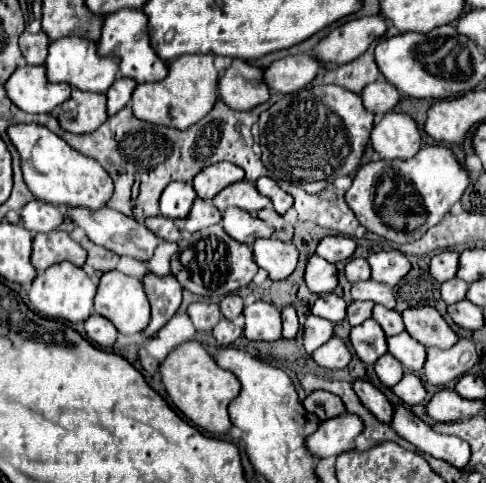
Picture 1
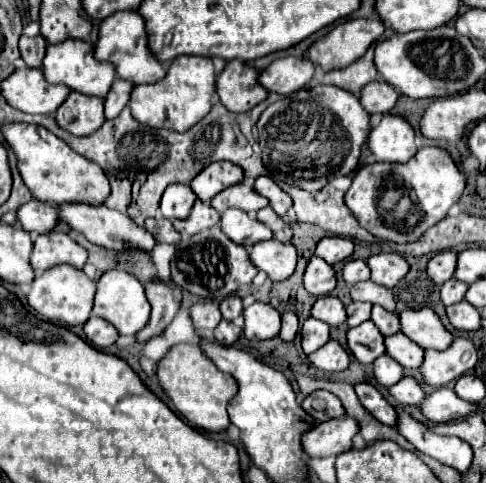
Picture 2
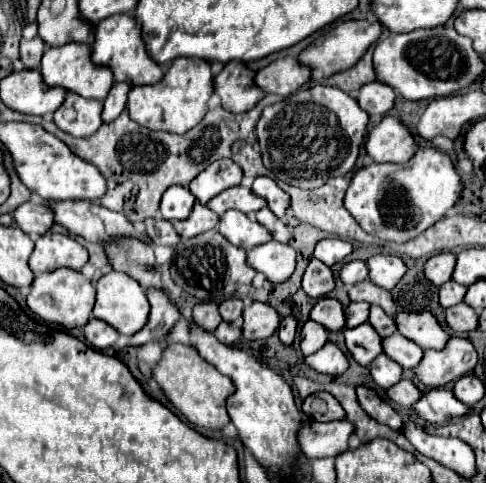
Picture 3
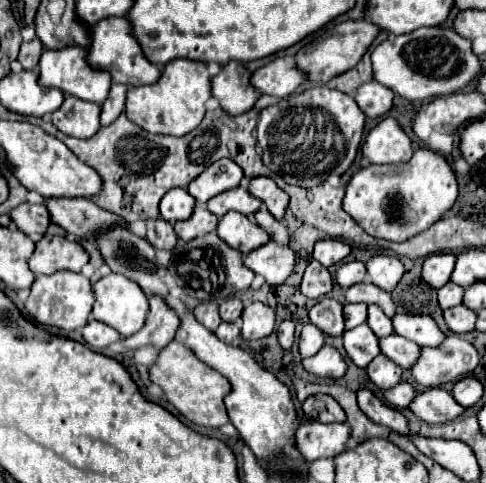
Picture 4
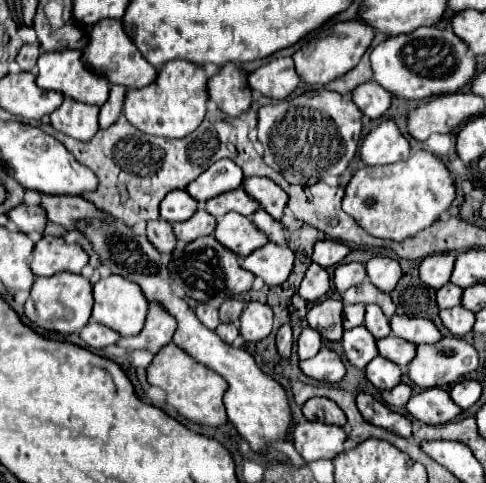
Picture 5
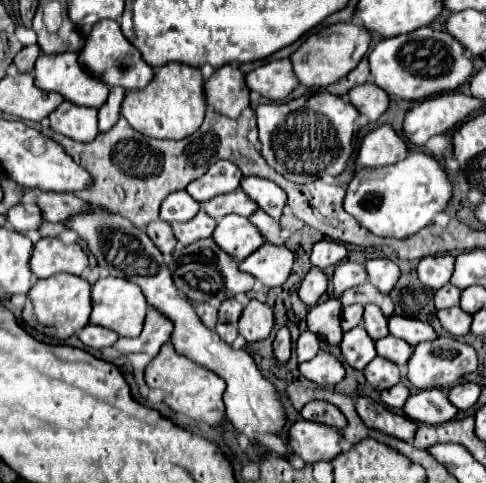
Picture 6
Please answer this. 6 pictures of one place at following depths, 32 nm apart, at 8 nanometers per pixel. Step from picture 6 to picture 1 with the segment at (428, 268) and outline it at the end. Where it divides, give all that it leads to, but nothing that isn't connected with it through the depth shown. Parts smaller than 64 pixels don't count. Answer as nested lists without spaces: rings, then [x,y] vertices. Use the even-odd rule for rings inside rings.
[[[446,250],[446,252],[438,252],[432,260],[430,260],[430,276],[436,282],[444,282],[456,276],[458,270],[458,252]]]

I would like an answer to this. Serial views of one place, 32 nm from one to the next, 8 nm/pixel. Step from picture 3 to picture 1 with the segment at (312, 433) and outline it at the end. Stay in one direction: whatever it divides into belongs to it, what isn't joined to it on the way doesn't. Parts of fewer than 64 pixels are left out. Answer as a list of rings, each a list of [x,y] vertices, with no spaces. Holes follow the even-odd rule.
[[[354,414],[336,416],[318,424],[318,430],[306,438],[306,448],[312,456],[338,456],[354,448],[354,438],[362,432],[362,420]]]

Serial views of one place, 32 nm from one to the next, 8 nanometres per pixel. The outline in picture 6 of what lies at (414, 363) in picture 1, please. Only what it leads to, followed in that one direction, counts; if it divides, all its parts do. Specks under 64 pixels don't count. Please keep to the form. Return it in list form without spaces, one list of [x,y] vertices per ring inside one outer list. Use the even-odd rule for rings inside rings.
[[[386,336],[386,338],[376,340],[376,352],[382,358],[388,358],[398,366],[404,366],[408,362],[408,358],[412,356],[410,344],[400,340],[400,338],[396,338],[396,336]]]

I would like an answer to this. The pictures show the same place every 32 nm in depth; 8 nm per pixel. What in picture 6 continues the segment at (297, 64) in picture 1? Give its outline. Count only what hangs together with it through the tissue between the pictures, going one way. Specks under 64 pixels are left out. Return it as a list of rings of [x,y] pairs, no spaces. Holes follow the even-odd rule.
[[[288,58],[270,60],[246,74],[246,86],[268,100],[284,100],[298,86],[296,76],[292,74],[294,72]]]

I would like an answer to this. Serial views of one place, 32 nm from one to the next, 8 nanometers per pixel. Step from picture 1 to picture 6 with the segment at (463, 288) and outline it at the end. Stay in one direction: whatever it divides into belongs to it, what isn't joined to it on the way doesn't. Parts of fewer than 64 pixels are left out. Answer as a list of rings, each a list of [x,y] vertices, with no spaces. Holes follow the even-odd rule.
[[[446,284],[446,286],[442,286],[440,290],[434,292],[434,306],[436,306],[436,310],[458,306],[458,302],[460,302],[460,288],[456,288],[452,284]]]

